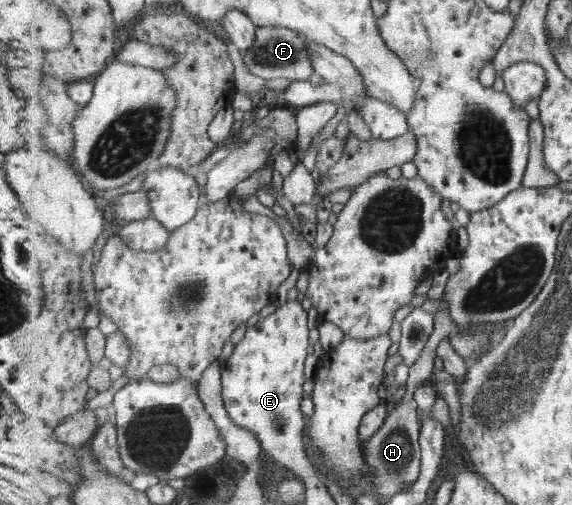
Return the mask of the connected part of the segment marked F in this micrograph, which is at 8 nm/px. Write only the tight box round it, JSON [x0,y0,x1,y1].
[243,26,315,80]

